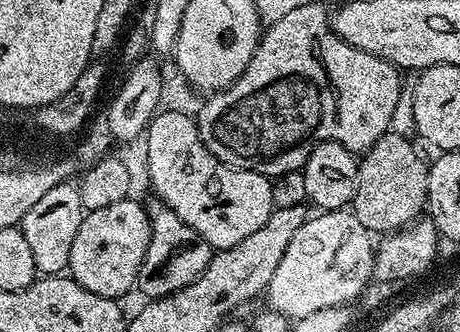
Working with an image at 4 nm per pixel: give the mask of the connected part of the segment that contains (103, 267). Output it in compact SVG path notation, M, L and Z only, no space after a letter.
M133 199L113 203L110 207L101 207L84 212L81 227L77 227L77 239L73 239L73 251L69 251L67 269L85 291L93 291L93 295L105 295L116 299L122 298L122 293L136 288L139 279L139 268L145 259L145 251L151 238L151 220L147 218L147 210Z

